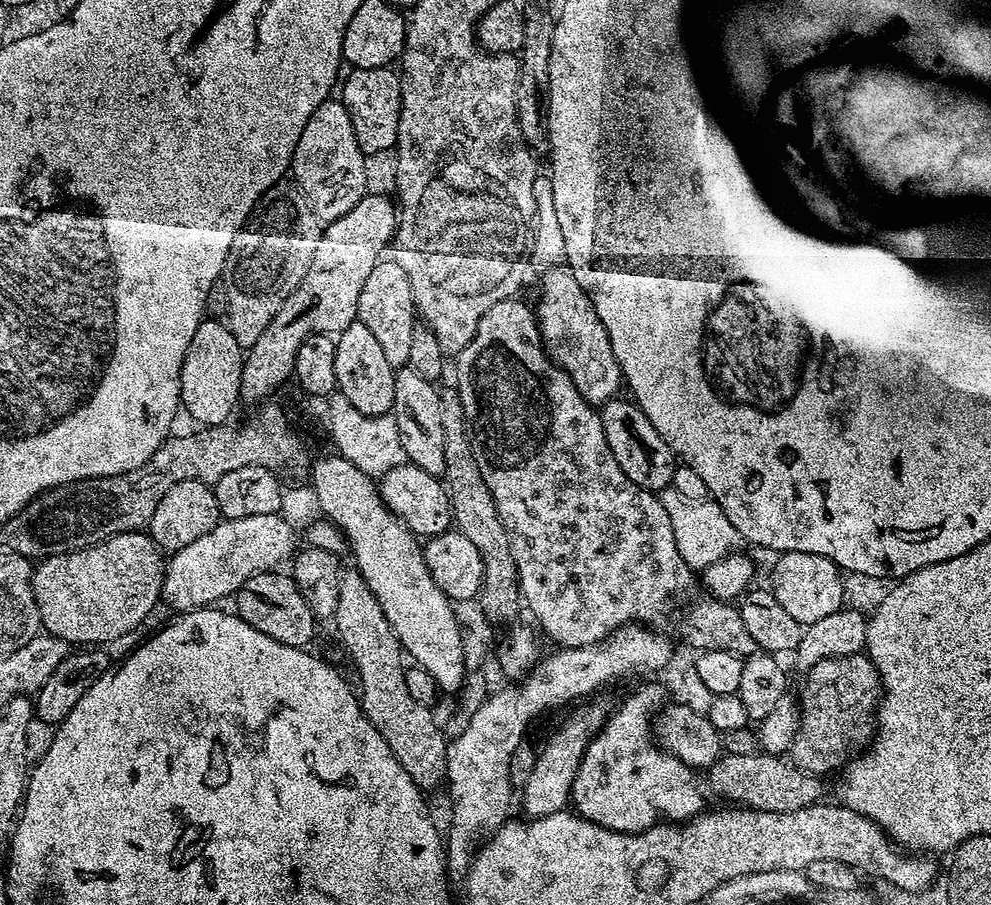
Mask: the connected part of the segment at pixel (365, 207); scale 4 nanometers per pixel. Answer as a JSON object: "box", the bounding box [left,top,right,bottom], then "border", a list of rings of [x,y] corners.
{"box":[240,194,398,405],"border":[[[365,194],[350,214],[342,214],[342,218],[323,225],[318,250],[314,250],[306,278],[302,278],[296,289],[284,299],[270,326],[262,330],[262,338],[247,349],[240,387],[245,405],[267,401],[271,392],[278,391],[287,380],[293,379],[298,346],[302,346],[306,338],[317,334],[338,334],[346,330],[346,326],[357,323],[358,294],[362,294],[370,270],[380,263],[380,251],[383,248],[385,251],[396,235],[398,208],[389,200],[384,196]]]}

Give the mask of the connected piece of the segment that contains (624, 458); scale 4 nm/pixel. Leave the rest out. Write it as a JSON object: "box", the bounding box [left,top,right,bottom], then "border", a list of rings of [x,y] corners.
{"box":[600,398,676,493],"border":[[[613,398],[601,405],[600,421],[603,422],[603,433],[607,445],[614,454],[615,461],[630,482],[648,492],[660,493],[671,487],[673,472],[676,469],[675,453],[669,450],[668,444],[650,425],[650,420],[642,414],[637,405],[629,399]]]}

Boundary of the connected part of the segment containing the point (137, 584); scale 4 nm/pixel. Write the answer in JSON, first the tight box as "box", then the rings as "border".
{"box":[32,531,166,646],"border":[[[147,531],[123,532],[117,536],[106,538],[100,544],[95,544],[82,550],[63,552],[57,556],[43,557],[32,569],[32,589],[34,590],[34,602],[38,602],[38,614],[43,631],[49,636],[57,636],[64,640],[69,646],[108,646],[111,640],[120,640],[128,636],[152,611],[160,600],[160,595],[166,592],[166,560],[157,544],[148,535]]]}

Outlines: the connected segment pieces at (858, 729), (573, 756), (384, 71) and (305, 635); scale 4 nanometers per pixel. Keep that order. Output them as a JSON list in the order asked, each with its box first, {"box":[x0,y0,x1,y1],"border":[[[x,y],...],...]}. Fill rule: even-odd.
[{"box":[790,654,884,777],"border":[[[857,654],[834,660],[824,660],[821,664],[807,669],[804,689],[798,695],[800,721],[792,739],[790,763],[798,770],[809,772],[811,776],[827,777],[827,772],[839,773],[849,759],[863,753],[869,747],[876,730],[876,709],[884,695],[884,685],[880,682],[878,670],[867,655]]]},{"box":[522,712,605,820],"border":[[[580,712],[576,716],[576,720],[566,721],[549,738],[544,749],[539,749],[534,770],[531,771],[529,781],[522,789],[525,817],[537,820],[555,812],[563,812],[569,807],[572,783],[578,774],[580,763],[588,749],[588,743],[600,731],[605,719],[605,713]]]},{"box":[342,67,400,158],"border":[[[391,67],[386,68],[352,68],[349,76],[343,77],[344,96],[342,103],[350,114],[350,122],[354,126],[354,138],[358,138],[358,146],[365,157],[372,158],[379,152],[391,153],[396,146],[398,134],[398,118],[400,117],[400,77]]]},{"box":[234,570,318,649],"border":[[[284,570],[259,572],[250,578],[234,594],[236,600],[235,615],[243,618],[254,630],[266,634],[266,638],[274,638],[274,642],[282,642],[286,646],[307,649],[312,635],[316,632],[318,621],[316,615],[306,606],[306,600],[298,590],[291,575]]]}]

